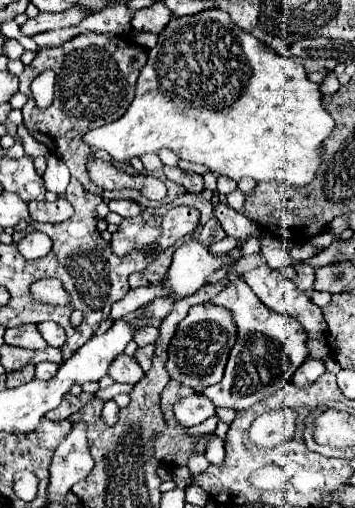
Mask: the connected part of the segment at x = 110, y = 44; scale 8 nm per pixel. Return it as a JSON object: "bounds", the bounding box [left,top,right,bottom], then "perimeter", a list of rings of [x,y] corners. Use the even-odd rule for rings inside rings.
{"bounds":[19,33,147,199],"perimeter":[[[85,33],[79,35],[61,47],[53,49],[41,49],[33,63],[25,67],[25,71],[19,75],[19,91],[25,93],[29,99],[25,103],[23,111],[23,125],[31,133],[33,139],[39,139],[43,143],[51,141],[55,147],[53,153],[57,155],[59,161],[63,161],[71,177],[77,177],[83,187],[95,195],[101,195],[103,199],[111,199],[113,193],[107,193],[99,189],[89,177],[85,169],[85,161],[91,155],[91,149],[85,149],[85,143],[81,141],[81,135],[85,135],[91,129],[101,127],[107,121],[119,119],[127,107],[131,105],[135,97],[135,83],[139,77],[141,67],[147,63],[147,49],[125,41],[117,35],[99,35],[99,33]],[[45,69],[51,69],[57,77],[55,81],[55,101],[49,109],[41,111],[35,107],[35,101],[31,97],[29,85],[31,81],[43,73]]]}

